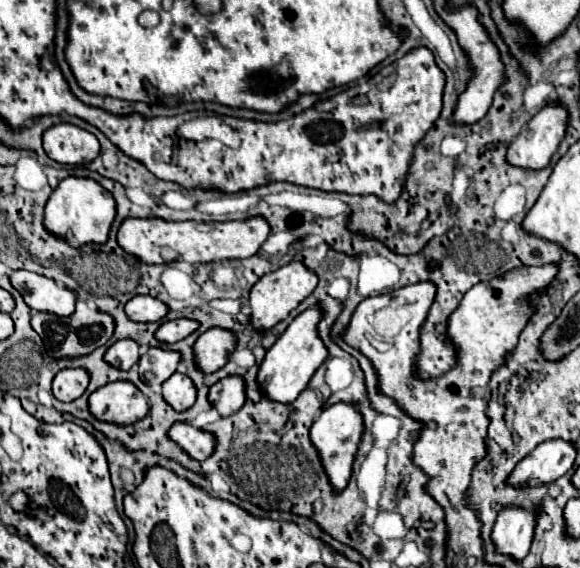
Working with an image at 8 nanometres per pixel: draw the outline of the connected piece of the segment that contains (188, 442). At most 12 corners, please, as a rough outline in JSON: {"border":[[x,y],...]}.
{"border":[[185,422],[169,428],[167,436],[193,460],[205,460],[215,438]]}

